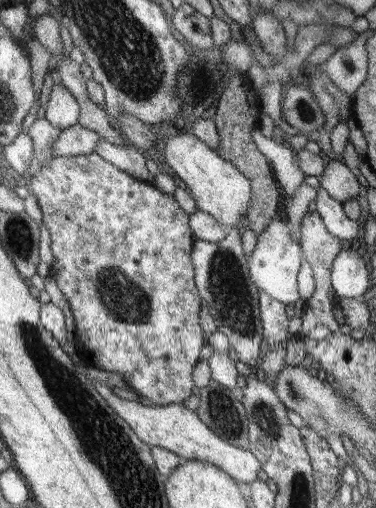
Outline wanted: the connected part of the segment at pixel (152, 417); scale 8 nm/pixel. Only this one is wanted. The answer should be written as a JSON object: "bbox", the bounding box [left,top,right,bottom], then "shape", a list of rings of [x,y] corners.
{"bbox":[93,382,260,482],"shape":[[[93,382],[93,387],[107,402],[107,405],[134,431],[134,434],[149,446],[158,446],[172,452],[182,460],[201,460],[226,472],[226,475],[234,482],[254,482],[257,479],[260,465],[255,456],[248,450],[242,450],[224,442],[215,435],[198,417],[195,411],[178,405],[154,405],[152,407],[142,405],[138,401],[121,399],[114,395],[110,388]]]}

